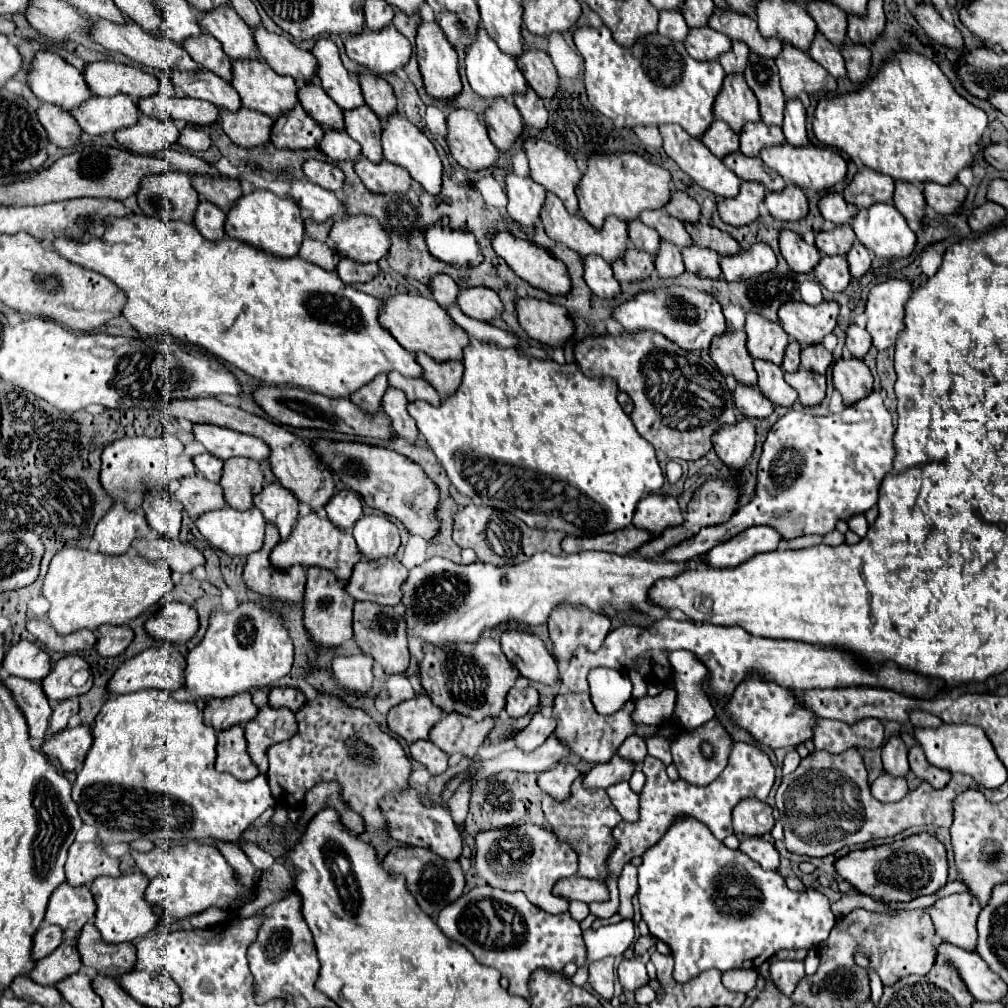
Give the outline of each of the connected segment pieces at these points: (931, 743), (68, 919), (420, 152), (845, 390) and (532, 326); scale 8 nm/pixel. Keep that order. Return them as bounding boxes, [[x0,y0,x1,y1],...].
[[915,724,1007,788],[45,882,95,932],[381,112,441,194],[833,356,873,404],[515,298,573,348]]

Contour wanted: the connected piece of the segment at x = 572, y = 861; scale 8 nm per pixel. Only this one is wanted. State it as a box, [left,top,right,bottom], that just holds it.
[475,822,579,914]

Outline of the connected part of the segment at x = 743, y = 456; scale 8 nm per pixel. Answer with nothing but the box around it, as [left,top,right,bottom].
[713,418,755,470]

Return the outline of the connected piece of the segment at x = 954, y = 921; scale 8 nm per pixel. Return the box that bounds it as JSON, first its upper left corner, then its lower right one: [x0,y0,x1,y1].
[931,894,979,952]

